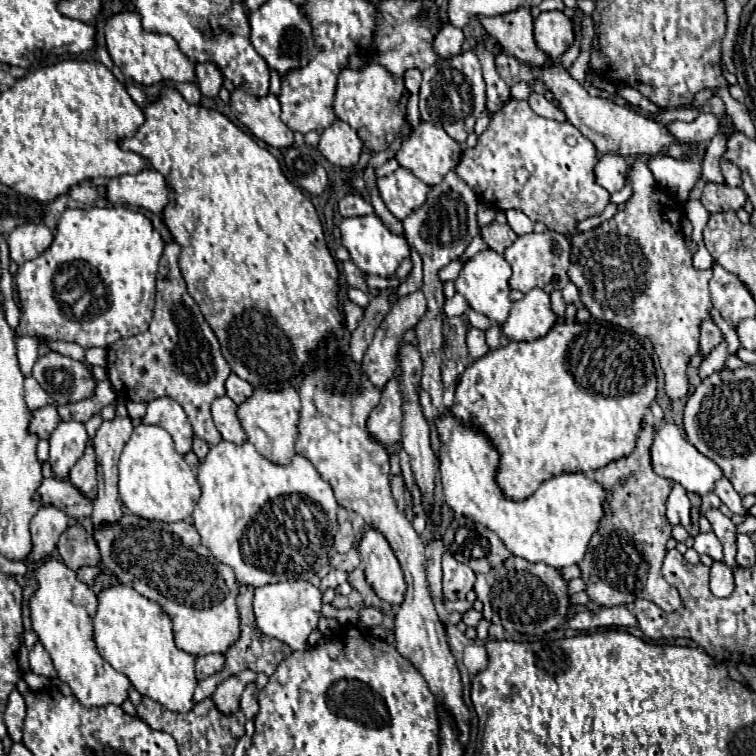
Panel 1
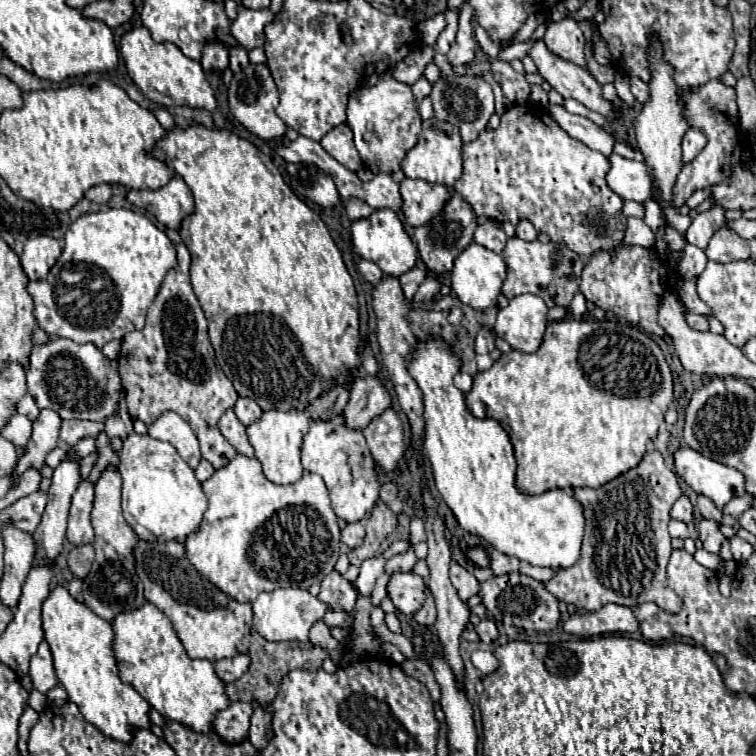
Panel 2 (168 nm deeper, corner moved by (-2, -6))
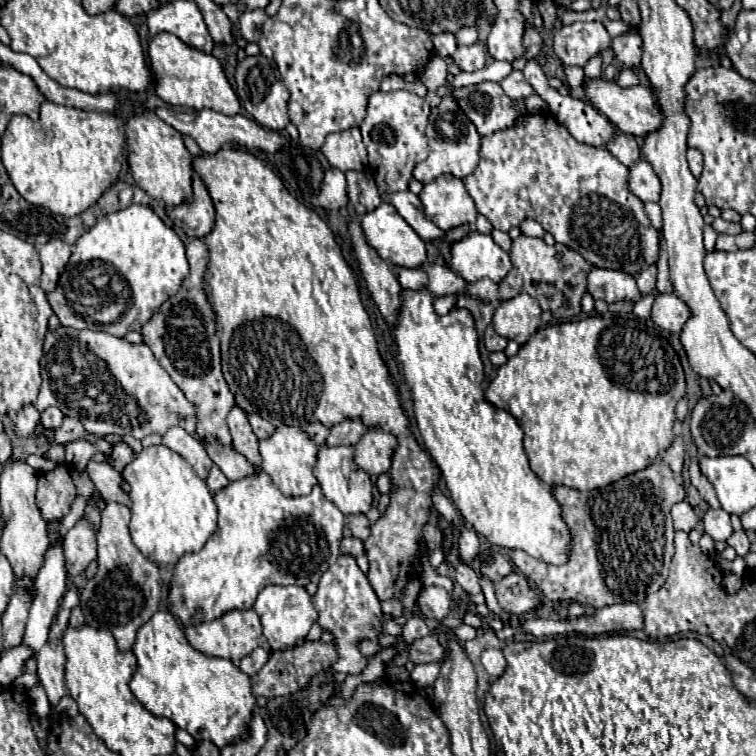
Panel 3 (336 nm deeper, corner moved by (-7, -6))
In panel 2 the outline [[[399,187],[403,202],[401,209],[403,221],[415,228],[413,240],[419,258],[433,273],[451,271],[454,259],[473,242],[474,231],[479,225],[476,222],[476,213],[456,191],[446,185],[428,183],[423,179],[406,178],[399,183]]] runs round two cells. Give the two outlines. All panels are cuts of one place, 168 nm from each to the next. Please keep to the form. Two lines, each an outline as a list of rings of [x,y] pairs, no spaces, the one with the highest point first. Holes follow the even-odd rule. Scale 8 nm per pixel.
[[[406,178],[399,187],[403,221],[413,228],[426,225],[438,216],[451,196],[451,189],[446,185],[428,183],[423,179]]]
[[[451,189],[450,200],[447,201],[443,211],[426,225],[416,227],[413,233],[419,258],[424,262],[425,267],[436,274],[451,271],[454,259],[473,242],[474,231],[479,225],[476,221],[477,216],[474,210],[456,191]]]

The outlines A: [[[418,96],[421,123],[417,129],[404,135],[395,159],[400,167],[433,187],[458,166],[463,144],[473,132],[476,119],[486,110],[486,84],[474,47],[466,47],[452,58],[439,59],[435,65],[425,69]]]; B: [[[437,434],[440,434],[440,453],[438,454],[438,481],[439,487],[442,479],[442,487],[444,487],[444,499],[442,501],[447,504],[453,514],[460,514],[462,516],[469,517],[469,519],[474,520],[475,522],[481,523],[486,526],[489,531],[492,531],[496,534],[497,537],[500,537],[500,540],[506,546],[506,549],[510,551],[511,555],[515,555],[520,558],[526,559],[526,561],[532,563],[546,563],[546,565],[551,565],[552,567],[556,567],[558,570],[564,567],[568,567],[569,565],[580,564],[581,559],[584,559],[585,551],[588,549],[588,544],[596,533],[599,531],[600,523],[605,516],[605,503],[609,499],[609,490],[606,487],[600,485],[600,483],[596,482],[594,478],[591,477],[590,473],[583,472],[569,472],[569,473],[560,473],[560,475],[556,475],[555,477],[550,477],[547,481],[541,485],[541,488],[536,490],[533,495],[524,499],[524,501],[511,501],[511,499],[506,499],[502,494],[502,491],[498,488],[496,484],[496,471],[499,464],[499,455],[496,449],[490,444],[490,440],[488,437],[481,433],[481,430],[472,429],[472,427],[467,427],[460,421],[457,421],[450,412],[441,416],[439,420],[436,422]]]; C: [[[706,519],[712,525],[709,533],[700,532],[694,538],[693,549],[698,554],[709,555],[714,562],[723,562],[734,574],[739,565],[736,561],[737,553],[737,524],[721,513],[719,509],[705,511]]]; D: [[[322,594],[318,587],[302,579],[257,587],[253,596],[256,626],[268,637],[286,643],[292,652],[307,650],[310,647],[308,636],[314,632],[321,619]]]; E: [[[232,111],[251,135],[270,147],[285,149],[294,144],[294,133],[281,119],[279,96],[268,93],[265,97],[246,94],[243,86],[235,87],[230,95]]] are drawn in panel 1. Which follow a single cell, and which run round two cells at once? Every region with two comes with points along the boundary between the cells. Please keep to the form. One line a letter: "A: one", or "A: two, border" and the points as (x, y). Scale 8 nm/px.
A: two, border (421, 121), (433, 122), (441, 126), (462, 145)
B: one
C: two, border (712, 530), (722, 547), (723, 561)
D: one
E: one

